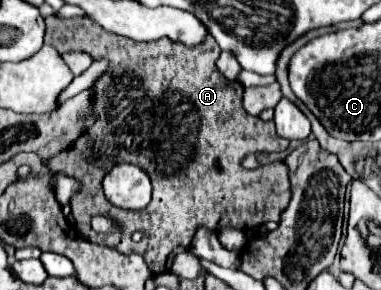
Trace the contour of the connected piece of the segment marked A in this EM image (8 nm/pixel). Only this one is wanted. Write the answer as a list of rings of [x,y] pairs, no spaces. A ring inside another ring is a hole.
[[[48,16],[48,18],[46,18],[46,36],[44,36],[46,40],[44,40],[44,44],[54,46],[58,52],[82,50],[82,52],[88,52],[92,58],[106,56],[106,58],[110,60],[110,70],[108,70],[108,72],[96,82],[96,86],[94,86],[94,116],[96,116],[94,126],[88,128],[88,130],[82,134],[82,138],[74,144],[74,148],[62,152],[60,156],[56,156],[54,160],[48,162],[48,166],[50,166],[54,172],[66,174],[66,176],[72,176],[72,178],[78,178],[78,180],[82,182],[82,190],[80,190],[78,194],[74,194],[72,200],[70,200],[72,214],[74,214],[74,220],[76,220],[76,230],[80,228],[78,234],[80,234],[82,238],[90,240],[90,242],[104,244],[104,236],[100,234],[100,236],[96,238],[96,232],[90,228],[90,216],[94,216],[94,214],[108,214],[108,216],[120,220],[122,226],[124,226],[122,232],[116,232],[116,250],[122,252],[122,254],[142,254],[144,260],[146,260],[146,264],[148,264],[148,268],[150,268],[152,272],[158,272],[158,274],[160,274],[160,272],[168,272],[168,270],[170,270],[172,258],[174,258],[176,254],[186,252],[186,250],[190,248],[192,238],[194,238],[194,232],[196,232],[198,228],[210,228],[210,230],[220,232],[222,228],[230,226],[230,228],[238,228],[238,230],[244,230],[244,232],[246,232],[246,230],[252,230],[252,228],[256,228],[256,226],[262,226],[264,222],[280,222],[280,216],[282,216],[282,212],[286,210],[286,206],[290,204],[290,198],[292,198],[287,165],[283,161],[276,161],[261,165],[257,167],[256,170],[244,170],[244,168],[240,166],[240,160],[242,160],[246,154],[252,152],[252,144],[258,144],[258,142],[288,142],[288,140],[286,140],[286,138],[280,138],[280,136],[276,134],[276,128],[274,128],[274,122],[272,122],[272,120],[270,120],[270,122],[262,122],[260,118],[250,116],[250,114],[244,110],[244,106],[242,106],[242,94],[244,94],[242,84],[240,84],[240,82],[230,82],[230,80],[226,80],[226,78],[218,72],[218,68],[216,68],[216,60],[218,60],[218,56],[220,56],[220,48],[218,48],[218,44],[216,44],[216,40],[214,40],[212,36],[206,36],[206,40],[202,40],[202,44],[196,44],[194,48],[186,48],[186,44],[174,44],[174,40],[166,40],[166,38],[156,40],[156,42],[134,42],[134,40],[130,40],[130,38],[116,36],[116,34],[104,38],[104,34],[110,34],[110,32],[104,32],[100,24],[94,24],[94,20],[90,20],[90,16],[82,16],[82,18],[58,18],[58,16]],[[116,162],[118,162],[118,164],[122,164],[122,162],[136,164],[138,168],[142,168],[142,170],[150,176],[152,188],[154,188],[154,190],[152,190],[152,202],[150,202],[150,206],[146,206],[144,210],[138,210],[138,212],[130,212],[130,210],[116,208],[114,204],[110,204],[110,202],[106,200],[104,192],[102,192],[102,178],[106,176],[106,172],[108,172],[112,166],[116,166]],[[136,230],[144,232],[144,238],[142,238],[140,242],[132,242],[132,240],[130,240],[130,234],[136,232]]]

